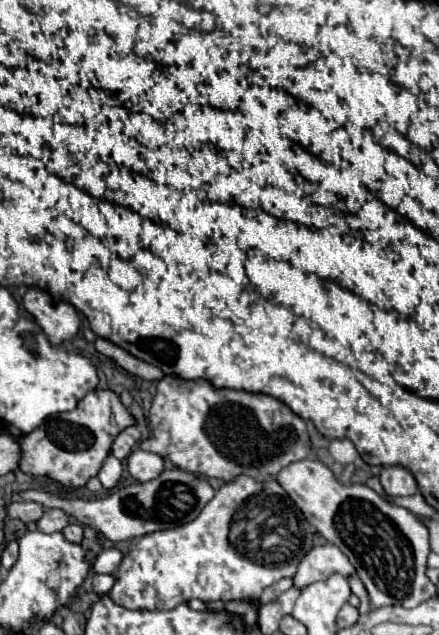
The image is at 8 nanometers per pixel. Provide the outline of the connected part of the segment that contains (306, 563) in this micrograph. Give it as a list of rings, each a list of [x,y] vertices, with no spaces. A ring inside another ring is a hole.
[[[333,544],[313,546],[299,562],[297,572],[293,576],[295,588],[305,588],[313,582],[327,580],[331,574],[343,574],[351,576],[355,574],[355,568],[347,560],[347,556]]]

